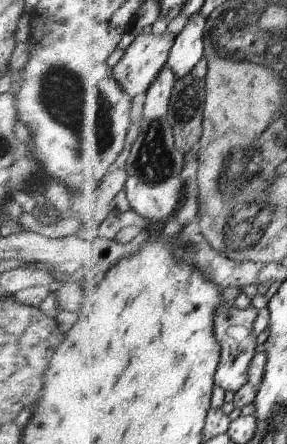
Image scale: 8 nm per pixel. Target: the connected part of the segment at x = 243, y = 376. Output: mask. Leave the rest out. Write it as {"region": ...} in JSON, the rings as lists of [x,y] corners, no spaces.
{"region":[[[226,304],[220,309],[220,315],[216,317],[216,334],[223,346],[223,360],[220,363],[219,373],[216,375],[216,382],[225,391],[237,393],[250,381],[250,365],[258,354],[258,335],[254,327],[258,315],[260,313],[256,307],[238,309],[231,304]]]}

